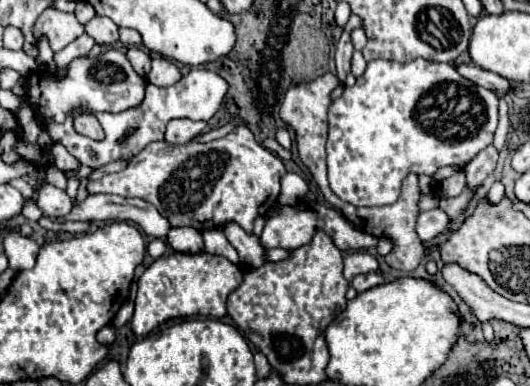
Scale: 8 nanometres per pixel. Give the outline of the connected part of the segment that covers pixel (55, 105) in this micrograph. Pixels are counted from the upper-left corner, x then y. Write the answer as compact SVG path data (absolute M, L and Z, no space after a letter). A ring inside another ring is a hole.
M108 50L96 58L76 58L68 66L68 76L62 80L52 80L52 74L40 70L28 78L28 102L42 116L54 122L64 122L72 108L88 108L92 112L124 112L136 108L144 100L148 80L132 68L130 60L122 50Z

